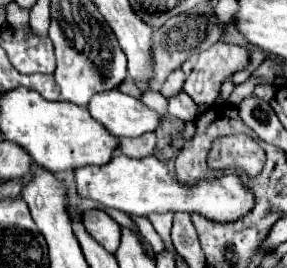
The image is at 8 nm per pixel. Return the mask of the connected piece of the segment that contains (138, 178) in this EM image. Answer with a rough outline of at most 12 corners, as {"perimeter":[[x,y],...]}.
{"perimeter":[[156,157],[74,171],[78,197],[134,215],[254,209],[240,175],[182,183]]}

